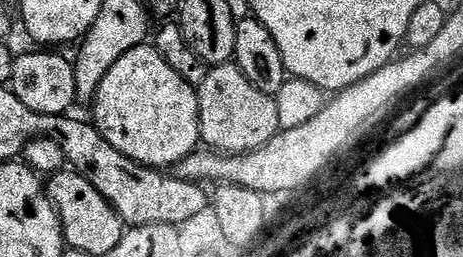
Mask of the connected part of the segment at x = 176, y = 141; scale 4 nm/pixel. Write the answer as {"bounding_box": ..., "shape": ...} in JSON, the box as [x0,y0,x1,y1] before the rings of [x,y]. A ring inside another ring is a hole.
{"bounding_box":[93,45,200,169],"shape":[[[154,45],[129,49],[101,81],[93,100],[94,126],[135,163],[156,169],[171,169],[200,146],[199,96],[157,53]]]}

